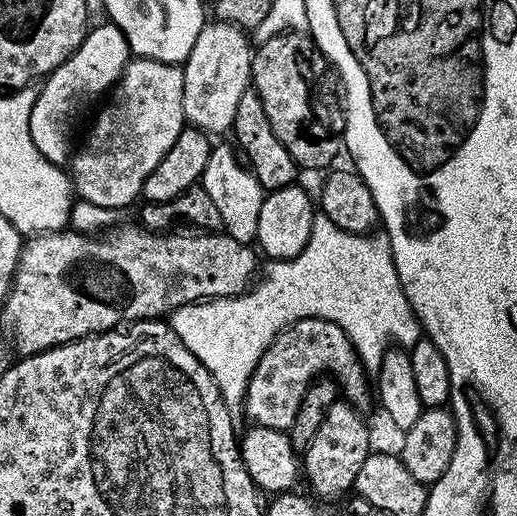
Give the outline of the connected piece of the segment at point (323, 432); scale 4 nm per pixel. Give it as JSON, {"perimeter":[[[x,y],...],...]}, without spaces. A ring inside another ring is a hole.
{"perimeter":[[[348,402],[330,404],[327,418],[323,418],[323,426],[319,426],[315,438],[311,438],[311,446],[307,446],[303,454],[303,476],[304,479],[305,476],[309,479],[314,497],[322,496],[325,500],[333,500],[336,496],[344,497],[352,489],[355,478],[371,451],[369,428],[361,416],[364,415]]]}

